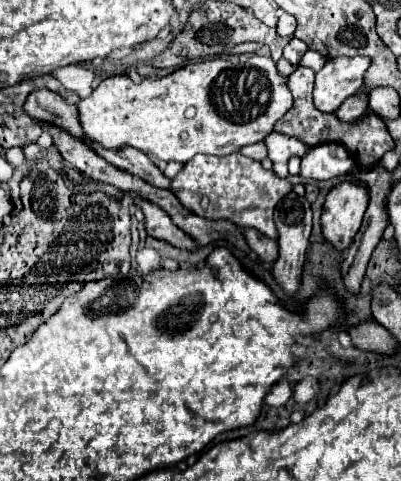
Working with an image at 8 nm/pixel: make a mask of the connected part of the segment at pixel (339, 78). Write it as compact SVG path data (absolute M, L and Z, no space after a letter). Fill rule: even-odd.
M338 56L326 60L324 68L316 72L314 106L322 112L334 112L338 106L364 84L364 72L370 66L366 56Z

